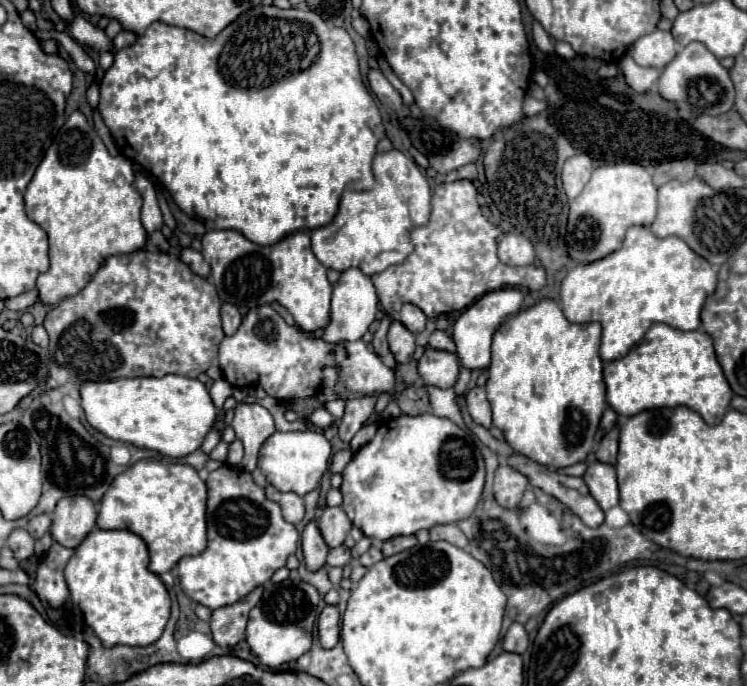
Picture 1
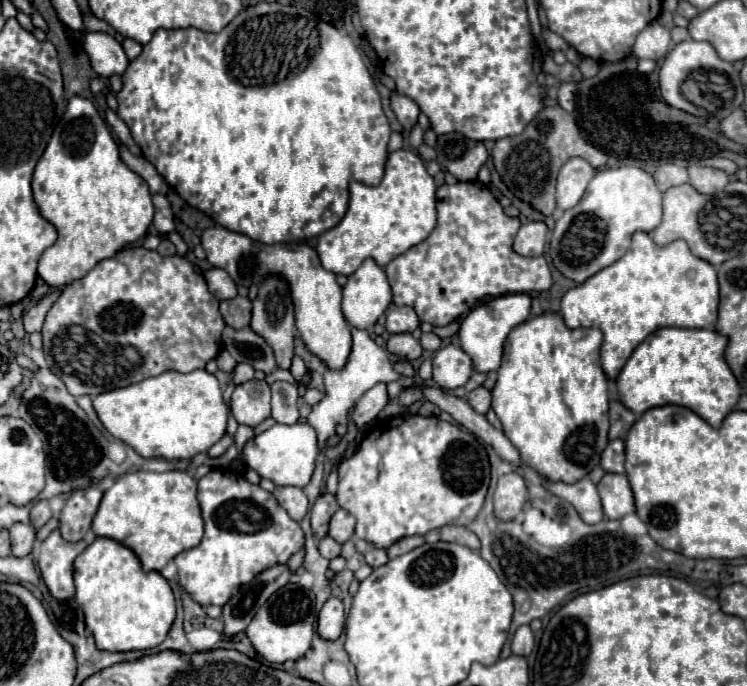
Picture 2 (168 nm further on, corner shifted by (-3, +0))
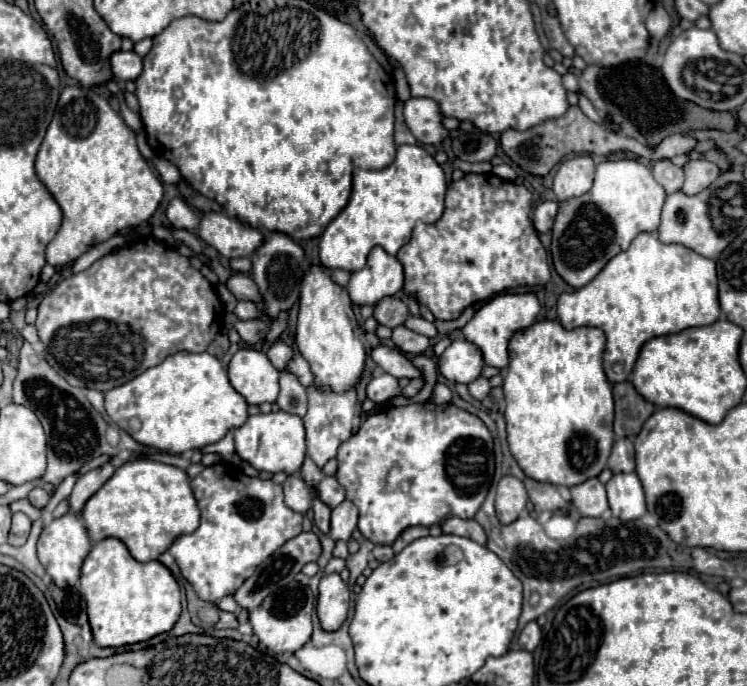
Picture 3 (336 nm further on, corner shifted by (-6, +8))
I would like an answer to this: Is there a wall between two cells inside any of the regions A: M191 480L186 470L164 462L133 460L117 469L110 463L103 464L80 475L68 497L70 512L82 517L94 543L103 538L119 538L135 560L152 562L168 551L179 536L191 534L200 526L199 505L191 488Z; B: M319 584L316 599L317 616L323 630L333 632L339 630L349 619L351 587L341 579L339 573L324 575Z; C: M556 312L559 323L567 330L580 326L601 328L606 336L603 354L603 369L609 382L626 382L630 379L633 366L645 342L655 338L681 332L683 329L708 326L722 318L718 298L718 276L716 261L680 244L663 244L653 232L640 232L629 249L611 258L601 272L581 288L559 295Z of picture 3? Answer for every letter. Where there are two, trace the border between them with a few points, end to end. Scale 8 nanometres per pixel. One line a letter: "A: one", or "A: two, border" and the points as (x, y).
A: two, border (115, 469), (86, 500), (80, 515)
B: one
C: one

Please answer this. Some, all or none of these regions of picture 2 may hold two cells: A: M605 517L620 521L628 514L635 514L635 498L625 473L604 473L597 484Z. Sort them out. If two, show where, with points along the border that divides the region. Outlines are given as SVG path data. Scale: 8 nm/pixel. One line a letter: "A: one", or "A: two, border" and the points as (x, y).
A: one

